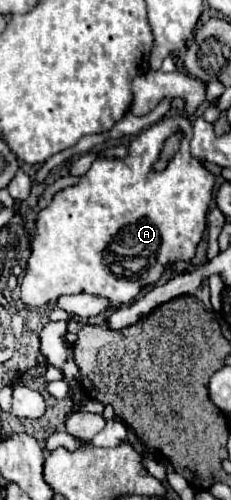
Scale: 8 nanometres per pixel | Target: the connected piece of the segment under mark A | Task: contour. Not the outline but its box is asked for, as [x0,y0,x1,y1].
[20,114,214,308]

